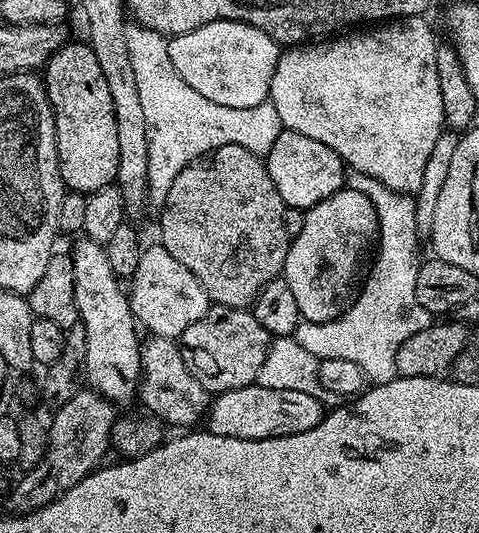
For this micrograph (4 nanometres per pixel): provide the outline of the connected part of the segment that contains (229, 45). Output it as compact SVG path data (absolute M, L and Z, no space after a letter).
M219 20L186 34L172 35L169 51L175 72L179 72L195 92L207 96L207 100L227 104L227 108L255 108L255 104L263 104L269 97L279 46L267 32L251 24Z

